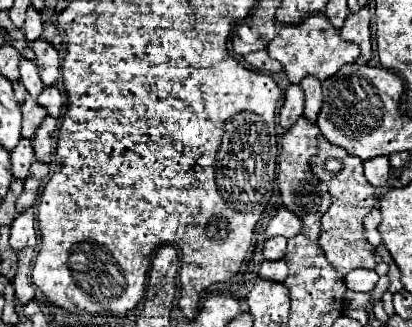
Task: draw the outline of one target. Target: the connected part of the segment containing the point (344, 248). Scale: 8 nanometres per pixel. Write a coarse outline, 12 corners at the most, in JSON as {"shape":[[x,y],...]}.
{"shape":[[318,137],[310,169],[332,205],[318,247],[336,273],[376,267],[362,161]]}

